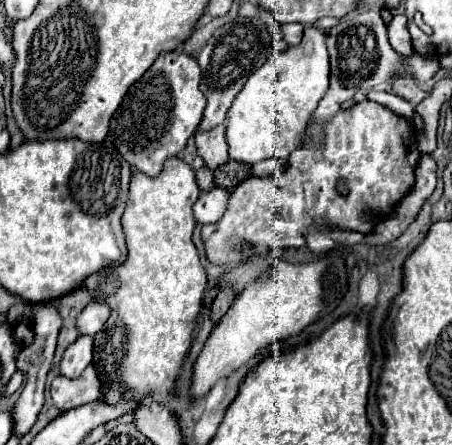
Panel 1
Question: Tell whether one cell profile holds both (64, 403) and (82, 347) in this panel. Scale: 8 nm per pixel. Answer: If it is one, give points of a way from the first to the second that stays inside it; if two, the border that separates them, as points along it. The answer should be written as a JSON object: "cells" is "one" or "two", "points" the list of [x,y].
{"cells":"two","points":[[59,374],[63,375],[65,378],[75,379],[76,377],[79,377],[86,370],[86,367],[88,367],[88,365],[91,365],[92,363]]}

